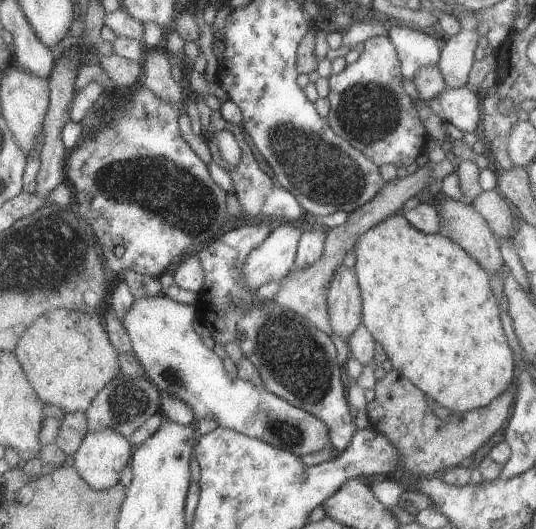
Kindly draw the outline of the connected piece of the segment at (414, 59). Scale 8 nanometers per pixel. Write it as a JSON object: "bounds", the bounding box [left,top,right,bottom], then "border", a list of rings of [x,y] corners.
{"bounds":[387,25,441,80],"border":[[[387,25],[387,29],[397,50],[403,78],[412,80],[422,68],[434,66],[440,60],[441,38],[402,26]]]}

